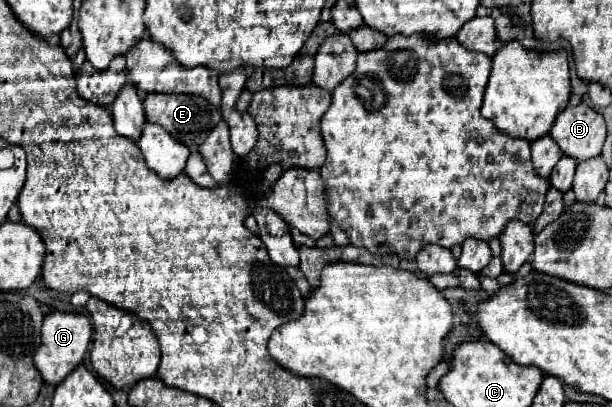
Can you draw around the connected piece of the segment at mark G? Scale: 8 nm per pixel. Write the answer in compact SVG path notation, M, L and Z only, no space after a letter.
M52 310L44 316L40 334L42 334L42 342L40 342L38 350L34 352L32 360L34 360L34 366L40 370L44 382L56 386L56 382L64 380L84 360L84 354L86 354L90 338L92 338L92 324L86 314Z

